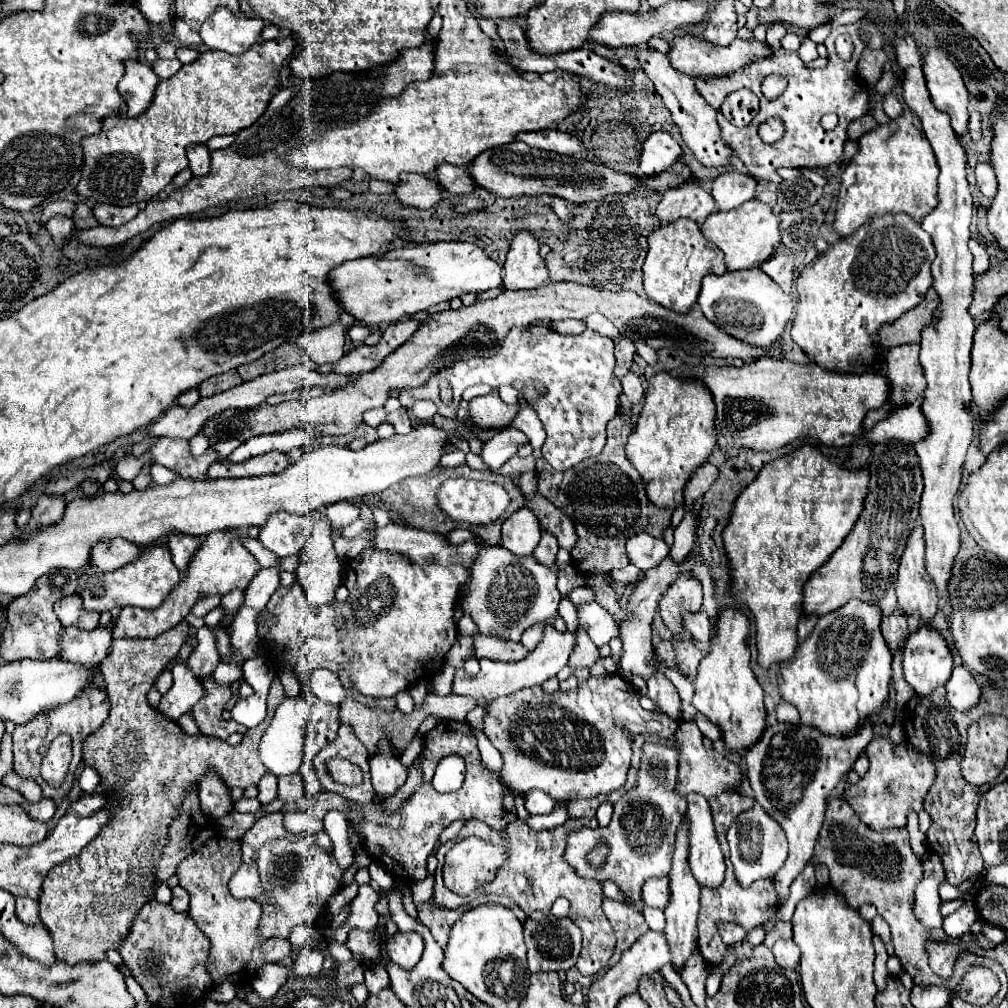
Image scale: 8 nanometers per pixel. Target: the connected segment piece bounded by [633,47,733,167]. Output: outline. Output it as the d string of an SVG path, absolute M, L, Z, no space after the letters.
M633 47L633 53L639 61L639 67L645 71L645 75L651 79L651 83L655 85L657 93L661 95L665 107L671 111L675 125L679 127L685 145L693 151L695 159L701 161L707 167L725 167L731 163L731 151L727 149L727 145L723 145L721 141L721 133L715 121L715 109L711 109L711 105L705 103L705 99L695 91L693 79L687 77L685 73L679 73L669 59L651 47Z

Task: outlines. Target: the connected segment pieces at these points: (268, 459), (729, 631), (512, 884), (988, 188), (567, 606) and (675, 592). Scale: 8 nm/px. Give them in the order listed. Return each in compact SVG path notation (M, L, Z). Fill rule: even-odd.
M267 453L251 457L243 463L213 463L207 471L209 477L253 477L253 475L275 475L289 467L289 455L285 453Z
M725 607L715 621L715 633L711 637L709 653L701 659L697 667L695 695L691 703L705 717L709 717L709 721L721 727L727 751L737 751L739 755L743 755L745 749L751 747L751 743L755 743L767 727L763 689L757 683L749 661L749 617L739 607Z
M471 819L453 841L443 843L437 849L437 861L439 861L439 875L441 875L441 865L443 865L443 857L447 853L447 849L461 841L463 837L469 835L477 835L483 841L489 843L507 843L507 859L505 863L499 867L499 875L495 877L495 893L505 895L509 899L513 899L527 915L531 911L549 911L553 901L557 897L567 897L573 903L573 911L569 911L569 917L581 927L583 931L583 949L577 961L577 969L583 975L593 975L597 971L601 971L615 947L615 933L611 929L611 923L607 921L605 913L603 913L603 889L601 889L601 881L597 879L583 879L577 875L577 871L565 861L565 847L567 847L568 833L574 828L597 827L595 819L575 819L568 820L565 825L553 827L553 829L543 829L543 831L531 831L525 821L515 819L513 823L509 823L503 831L495 831L485 823L479 823L477 819ZM529 851L539 851L539 853L529 853Z
M979 163L975 167L975 177L977 177L977 187L981 189L981 193L985 197L995 197L997 181L995 181L995 173L993 173L991 165L989 163Z
M563 597L563 599L559 601L557 615L567 623L567 629L569 629L569 631L575 631L575 629L577 629L577 625L575 625L575 605L573 605L567 597Z
M679 575L671 587L665 591L663 599L659 601L659 611L665 625L675 633L683 633L681 629L681 613L697 613L701 609L703 591L701 583L695 577Z

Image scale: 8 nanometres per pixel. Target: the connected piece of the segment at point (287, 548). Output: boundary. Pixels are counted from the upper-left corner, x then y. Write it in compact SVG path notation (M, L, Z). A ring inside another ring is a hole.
M275 513L267 519L265 527L261 527L259 541L265 549L273 551L279 557L295 555L309 539L313 525L315 521L309 519L309 515Z

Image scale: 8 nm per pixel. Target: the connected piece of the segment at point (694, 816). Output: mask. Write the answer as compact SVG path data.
M701 793L687 795L687 817L691 823L689 865L701 887L719 887L725 875L723 853L719 849L711 811Z

